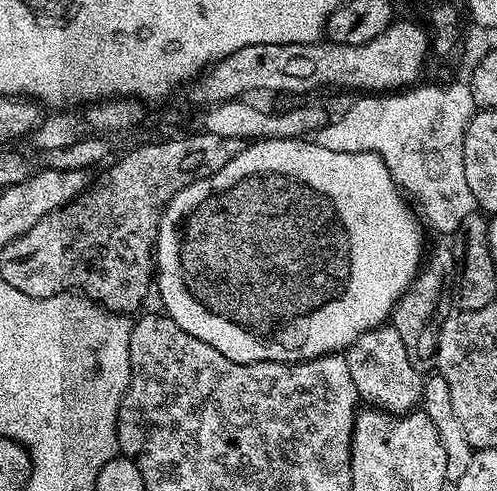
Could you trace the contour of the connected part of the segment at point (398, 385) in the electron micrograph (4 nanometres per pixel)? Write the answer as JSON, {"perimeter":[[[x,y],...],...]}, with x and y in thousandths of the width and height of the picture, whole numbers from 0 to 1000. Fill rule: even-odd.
{"perimeter":[[[793,662],[736,674],[694,721],[702,768],[710,768],[710,784],[718,784],[718,800],[732,823],[781,837],[785,845],[817,845],[845,827],[855,772],[843,766],[845,749],[823,727],[815,695],[807,695],[807,678]]]}

